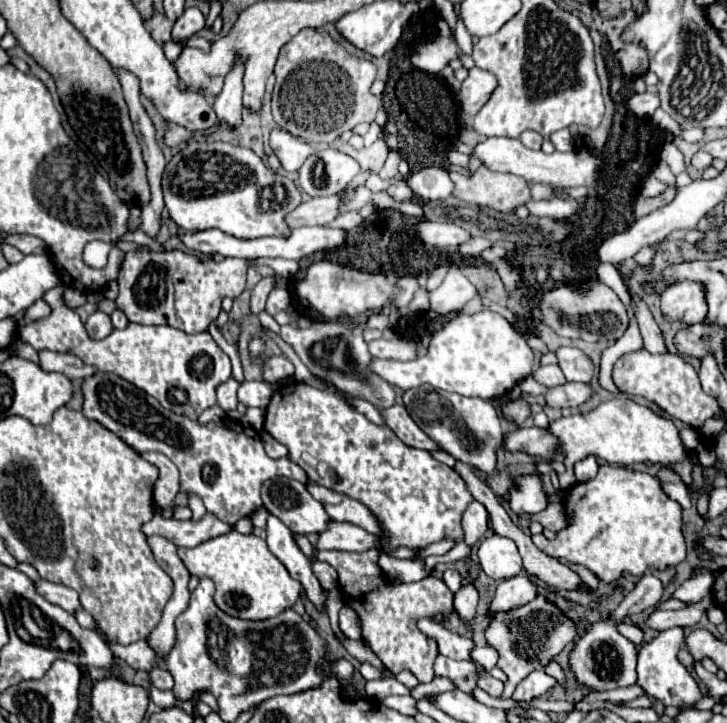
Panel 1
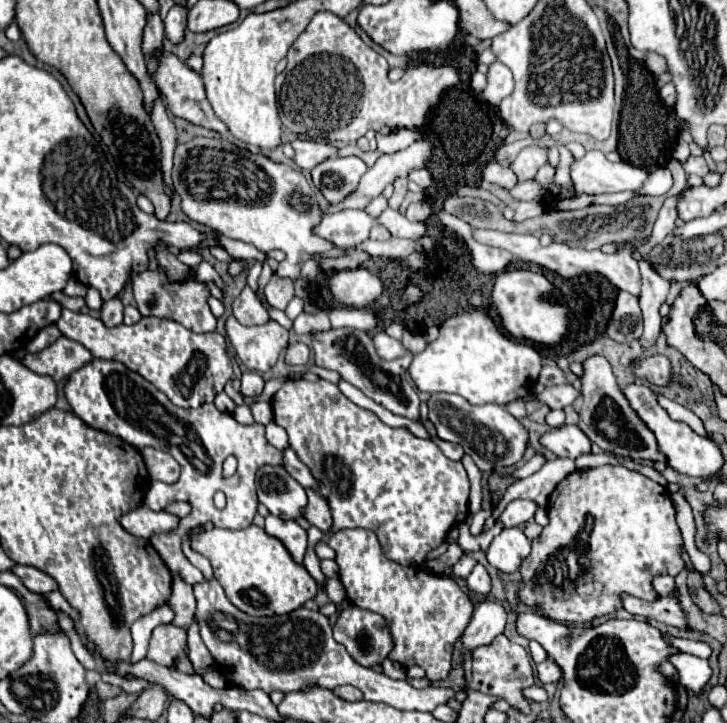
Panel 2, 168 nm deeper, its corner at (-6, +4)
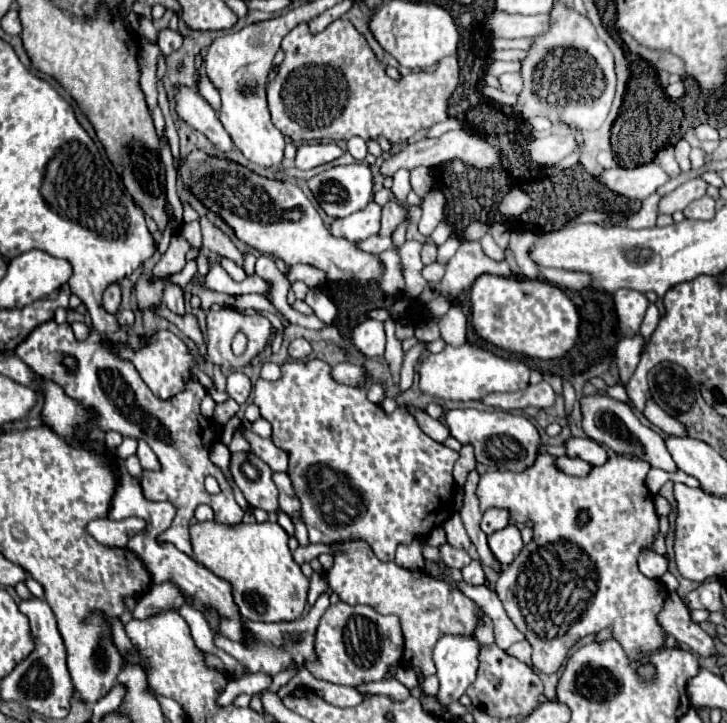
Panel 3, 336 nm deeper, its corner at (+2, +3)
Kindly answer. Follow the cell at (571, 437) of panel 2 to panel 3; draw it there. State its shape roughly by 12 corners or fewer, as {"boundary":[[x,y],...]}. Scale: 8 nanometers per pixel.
{"boundary":[[569,438],[567,456],[601,466],[607,450],[591,438]]}

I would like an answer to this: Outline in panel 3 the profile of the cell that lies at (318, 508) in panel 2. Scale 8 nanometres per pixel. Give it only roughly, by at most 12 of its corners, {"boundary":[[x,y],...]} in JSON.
{"boundary":[[275,472],[279,508],[299,516],[299,500],[285,472]]}

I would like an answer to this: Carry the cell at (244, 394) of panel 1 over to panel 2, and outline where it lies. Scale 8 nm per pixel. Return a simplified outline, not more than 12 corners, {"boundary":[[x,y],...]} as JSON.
{"boundary":[[255,371],[243,373],[241,393],[257,397],[263,391],[263,377]]}

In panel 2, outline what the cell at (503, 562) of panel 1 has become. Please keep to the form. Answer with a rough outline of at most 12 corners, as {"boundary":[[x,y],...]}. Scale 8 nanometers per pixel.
{"boundary":[[519,527],[503,529],[487,549],[487,561],[513,573],[531,541]]}

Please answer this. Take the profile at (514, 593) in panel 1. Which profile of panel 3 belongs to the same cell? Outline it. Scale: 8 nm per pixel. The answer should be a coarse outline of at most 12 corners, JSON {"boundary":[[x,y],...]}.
{"boundary":[[443,636],[433,650],[437,698],[459,700],[477,676],[477,640]]}

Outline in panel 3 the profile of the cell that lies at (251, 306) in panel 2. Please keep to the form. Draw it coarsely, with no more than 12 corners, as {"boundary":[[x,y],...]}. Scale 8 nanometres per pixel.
{"boundary":[[221,258],[223,270],[237,282],[247,274],[229,258]]}

